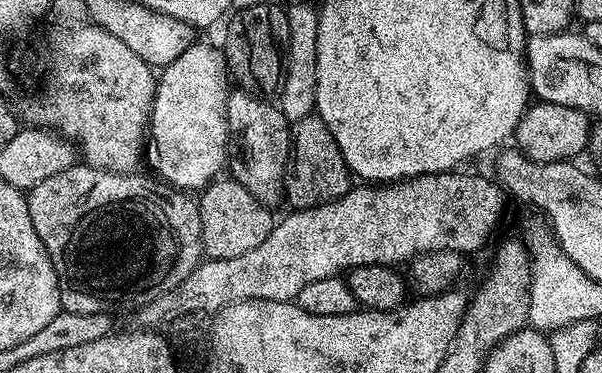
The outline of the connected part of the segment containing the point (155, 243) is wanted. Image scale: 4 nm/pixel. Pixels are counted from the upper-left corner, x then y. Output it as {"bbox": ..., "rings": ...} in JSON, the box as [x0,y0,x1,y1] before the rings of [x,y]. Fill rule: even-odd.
{"bbox":[27,162,204,314],"rings":[[[77,162],[54,178],[38,182],[27,193],[30,219],[41,244],[49,252],[57,271],[61,309],[74,314],[135,313],[154,298],[174,290],[198,265],[204,256],[200,206],[187,191],[148,176],[132,172],[107,172]]]}

